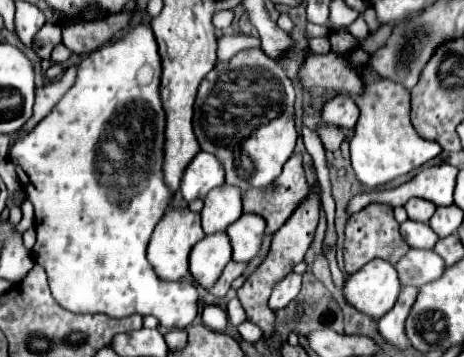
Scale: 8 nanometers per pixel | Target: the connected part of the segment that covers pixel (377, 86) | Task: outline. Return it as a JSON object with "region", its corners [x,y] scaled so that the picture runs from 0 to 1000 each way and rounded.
{"region":[[[830,221],[787,227],[778,266],[756,266],[744,255],[726,266],[756,272],[778,311],[778,328],[756,384],[756,457],[769,501],[782,518],[791,524],[825,518],[860,490],[873,490],[907,468],[912,457],[950,429],[950,406],[903,384],[899,367],[890,361],[881,339],[881,255],[869,238]]]}

